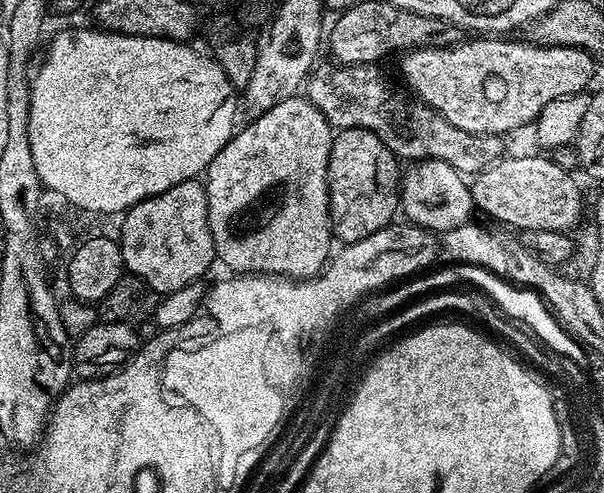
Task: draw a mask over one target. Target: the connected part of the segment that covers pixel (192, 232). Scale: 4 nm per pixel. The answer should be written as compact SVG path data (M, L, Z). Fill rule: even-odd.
M196 179L134 205L123 212L120 221L118 242L125 268L160 297L203 280L212 263L217 262L208 224L208 192L205 184Z

